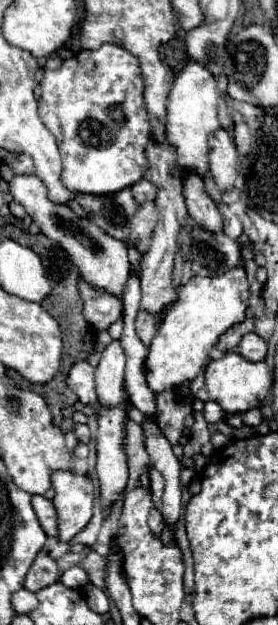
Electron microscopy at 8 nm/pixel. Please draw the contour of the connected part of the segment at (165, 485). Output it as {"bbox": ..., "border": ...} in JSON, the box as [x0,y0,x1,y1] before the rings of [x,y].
{"bbox":[143,421,181,525],"border":[[[147,421],[143,425],[143,431],[145,431],[145,437],[147,437],[145,447],[147,447],[147,453],[151,457],[151,495],[153,495],[153,503],[163,513],[165,523],[173,525],[181,515],[181,483],[179,483],[181,461],[173,455],[171,445],[167,443],[167,439],[163,439],[163,433],[159,431],[159,427],[155,427],[155,421]]]}

